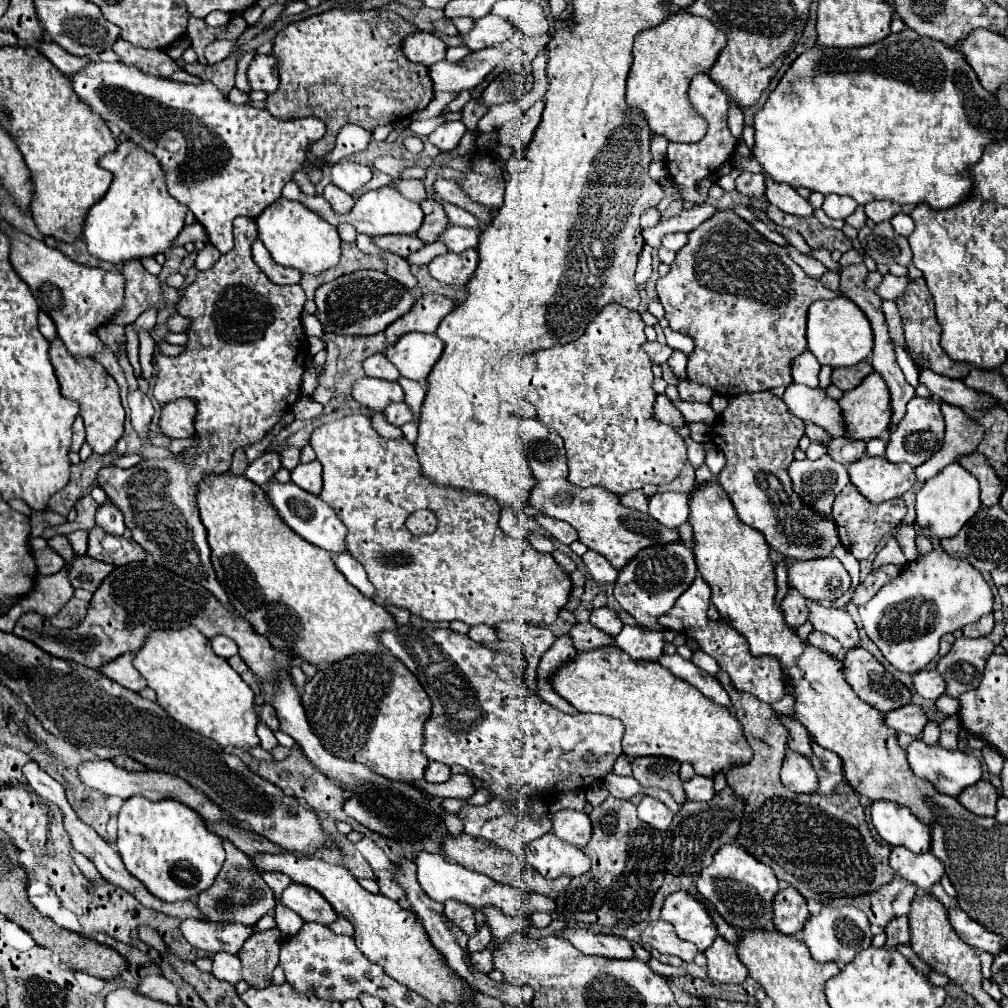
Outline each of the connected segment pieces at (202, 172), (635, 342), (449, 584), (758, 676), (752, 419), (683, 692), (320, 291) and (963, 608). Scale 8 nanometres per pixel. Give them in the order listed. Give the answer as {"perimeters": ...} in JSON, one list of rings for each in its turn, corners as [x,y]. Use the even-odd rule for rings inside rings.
{"perimeters":[[[[91,62],[85,70],[81,70],[77,76],[73,76],[71,82],[73,82],[73,88],[75,88],[75,92],[79,94],[79,98],[81,98],[83,102],[87,102],[95,114],[99,114],[101,118],[105,118],[107,122],[111,120],[111,122],[119,124],[121,132],[123,132],[129,140],[133,140],[135,144],[139,144],[141,148],[145,148],[147,152],[151,152],[151,154],[157,156],[157,160],[161,162],[161,166],[163,166],[163,170],[165,170],[165,174],[167,174],[169,194],[171,194],[173,198],[177,198],[179,202],[183,202],[183,204],[195,214],[197,222],[205,228],[205,232],[207,232],[207,236],[209,236],[209,242],[211,242],[221,254],[227,254],[227,252],[233,248],[233,234],[231,234],[231,222],[233,222],[233,218],[235,218],[235,216],[241,216],[241,214],[251,216],[251,218],[257,218],[269,204],[273,204],[273,202],[281,196],[283,186],[285,186],[287,182],[291,182],[291,180],[293,180],[293,174],[295,174],[297,170],[301,170],[303,164],[307,162],[307,150],[309,150],[309,146],[311,146],[315,140],[319,140],[319,138],[325,136],[325,124],[323,124],[321,120],[317,120],[317,118],[277,120],[277,118],[273,118],[267,110],[259,110],[259,108],[249,106],[249,104],[237,106],[237,104],[229,102],[229,100],[219,92],[219,88],[217,88],[215,84],[211,84],[211,82],[201,82],[201,86],[199,86],[199,84],[193,86],[193,84],[179,84],[179,82],[173,82],[173,80],[161,80],[161,78],[145,76],[141,70],[137,70],[137,68],[133,68],[133,66],[125,66],[125,64],[121,64],[121,62],[113,62],[113,64],[109,64],[109,62]]],[[[607,304],[607,306],[603,308],[603,314],[601,314],[601,316],[595,316],[595,318],[587,324],[585,334],[579,336],[575,342],[569,342],[569,344],[557,346],[557,348],[549,348],[549,350],[541,350],[541,352],[533,352],[533,354],[529,354],[529,356],[517,360],[515,368],[511,370],[511,386],[513,386],[513,390],[515,390],[521,398],[529,400],[529,402],[537,408],[539,420],[541,420],[545,426],[557,430],[559,436],[563,438],[563,442],[565,442],[565,452],[567,452],[567,466],[569,466],[567,480],[569,480],[571,484],[577,484],[579,488],[601,486],[601,488],[605,488],[605,490],[609,490],[609,492],[613,492],[613,494],[623,494],[623,492],[629,492],[629,490],[641,490],[645,484],[657,484],[657,486],[659,486],[659,484],[667,484],[667,482],[675,480],[675,478],[681,474],[683,466],[685,466],[687,448],[685,448],[685,442],[683,442],[683,438],[679,436],[677,428],[667,426],[667,424],[659,422],[659,420],[653,416],[657,394],[655,394],[655,390],[653,390],[651,360],[649,360],[647,352],[643,350],[643,344],[645,344],[645,340],[647,340],[645,334],[643,334],[643,328],[645,328],[645,324],[643,324],[639,312],[627,310],[627,308],[621,306],[621,304]]],[[[353,414],[353,416],[345,416],[345,418],[339,418],[335,422],[329,422],[329,424],[323,424],[319,426],[313,436],[311,436],[311,446],[317,454],[317,460],[321,462],[323,466],[323,490],[321,490],[321,498],[333,506],[337,510],[337,514],[341,516],[341,522],[345,522],[345,526],[349,528],[349,534],[347,534],[347,552],[351,552],[351,556],[361,562],[367,570],[367,576],[371,580],[371,584],[377,588],[377,598],[383,602],[383,604],[395,604],[399,608],[407,608],[411,614],[417,614],[421,616],[423,620],[429,620],[429,622],[453,622],[453,620],[461,620],[469,626],[473,624],[487,624],[487,626],[495,626],[499,622],[509,622],[509,620],[515,620],[515,622],[527,622],[527,624],[553,624],[561,612],[561,608],[567,604],[569,600],[569,594],[571,594],[571,588],[573,588],[573,582],[571,582],[571,576],[553,560],[551,554],[543,554],[543,552],[537,552],[527,540],[515,540],[507,534],[503,534],[503,530],[499,528],[499,512],[501,512],[501,506],[497,504],[497,500],[493,500],[491,496],[485,496],[485,494],[477,494],[477,492],[469,492],[469,490],[459,490],[459,488],[443,488],[443,486],[437,486],[433,480],[429,480],[423,472],[421,472],[421,464],[417,460],[417,454],[413,450],[413,446],[407,442],[407,438],[399,438],[399,440],[385,440],[383,436],[379,436],[373,426],[371,426],[371,420],[363,414]],[[415,510],[431,510],[433,514],[439,514],[439,528],[435,530],[435,534],[429,534],[429,536],[413,536],[407,528],[405,528],[405,520],[411,512]]],[[[697,576],[693,580],[693,584],[689,586],[689,590],[685,590],[677,604],[665,614],[661,616],[661,624],[669,630],[679,630],[683,632],[687,638],[693,638],[697,640],[699,648],[709,654],[711,658],[717,660],[719,668],[725,670],[729,676],[731,676],[731,682],[735,688],[739,688],[741,692],[749,692],[753,696],[757,696],[759,700],[771,704],[771,702],[777,702],[779,698],[785,696],[785,686],[783,686],[783,678],[781,678],[781,668],[777,664],[777,660],[773,660],[771,656],[767,658],[753,658],[749,654],[749,644],[747,640],[737,632],[733,630],[729,624],[725,624],[723,620],[719,622],[713,622],[709,620],[707,616],[707,610],[709,610],[709,598],[711,598],[711,590],[709,590],[709,584]]],[[[745,392],[739,396],[729,396],[727,408],[719,416],[719,422],[713,424],[713,432],[711,432],[711,436],[715,436],[715,444],[723,450],[727,458],[725,468],[717,476],[717,484],[721,484],[721,488],[727,492],[739,518],[751,528],[757,528],[759,532],[763,532],[767,538],[767,544],[773,550],[793,560],[809,560],[813,556],[831,554],[833,548],[839,544],[835,522],[809,516],[811,508],[801,504],[801,498],[793,492],[789,484],[789,476],[785,472],[785,468],[793,460],[793,450],[797,448],[797,442],[803,434],[805,434],[803,420],[793,416],[787,404],[783,402],[783,398],[775,396],[773,392]]],[[[603,646],[579,654],[577,660],[561,666],[561,670],[555,672],[553,688],[579,712],[595,712],[619,718],[625,724],[623,754],[627,758],[665,756],[679,764],[689,762],[695,774],[713,778],[731,766],[747,764],[753,756],[753,750],[743,736],[743,726],[729,708],[705,698],[697,688],[685,684],[685,680],[677,680],[677,676],[665,672],[665,668],[661,668],[657,662],[633,660],[631,656],[625,656],[625,652],[621,652],[617,646]]],[[[359,270],[317,288],[315,316],[325,332],[347,334],[347,336],[369,336],[383,332],[393,320],[397,320],[397,316],[409,312],[413,300],[415,296],[407,288],[401,288],[401,284],[397,284],[385,272]]],[[[931,550],[907,562],[897,578],[881,586],[867,604],[859,606],[859,616],[867,636],[879,646],[883,656],[897,670],[915,674],[937,656],[943,634],[977,622],[991,610],[993,592],[981,572],[969,562],[949,556],[945,550]]]]}

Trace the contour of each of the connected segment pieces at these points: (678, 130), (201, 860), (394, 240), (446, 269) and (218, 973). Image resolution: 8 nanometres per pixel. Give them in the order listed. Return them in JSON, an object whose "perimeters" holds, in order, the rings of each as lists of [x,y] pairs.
{"perimeters":[[[[687,12],[671,14],[659,26],[637,34],[625,100],[629,108],[643,112],[651,134],[665,136],[671,142],[699,142],[705,136],[707,122],[691,106],[687,88],[695,74],[709,72],[723,46],[725,34],[717,26]]],[[[131,796],[121,806],[117,850],[127,870],[165,902],[195,902],[199,892],[213,884],[225,860],[221,838],[207,830],[203,818],[193,808],[177,800],[151,802],[145,796]]],[[[413,234],[413,236],[375,236],[373,244],[381,250],[393,252],[401,258],[407,258],[409,254],[417,252],[419,248],[423,248],[425,244]]],[[[465,250],[461,254],[447,252],[433,258],[429,264],[429,274],[447,286],[465,286],[477,268],[477,250]]],[[[217,952],[213,956],[213,976],[225,980],[229,984],[237,984],[241,980],[241,960],[229,952]]]]}

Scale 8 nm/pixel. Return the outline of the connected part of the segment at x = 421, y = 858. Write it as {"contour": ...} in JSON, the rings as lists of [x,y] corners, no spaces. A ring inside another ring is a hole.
{"contour":[[[419,852],[419,856],[415,858],[417,864],[417,880],[421,884],[421,888],[425,890],[425,894],[437,902],[445,902],[445,900],[457,900],[457,902],[465,902],[471,908],[481,908],[481,906],[497,906],[501,908],[505,914],[509,916],[519,916],[519,914],[533,914],[537,910],[543,912],[555,912],[557,904],[555,898],[551,896],[543,896],[543,894],[531,894],[529,900],[523,898],[523,894],[513,888],[513,886],[503,886],[479,872],[467,870],[457,862],[449,862],[447,858],[443,858],[441,854],[431,854],[431,852]]]}

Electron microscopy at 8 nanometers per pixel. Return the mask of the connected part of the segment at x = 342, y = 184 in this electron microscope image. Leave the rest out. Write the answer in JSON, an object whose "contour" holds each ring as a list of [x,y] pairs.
{"contour":[[[337,162],[331,166],[331,174],[333,174],[333,184],[349,194],[353,194],[357,188],[361,188],[373,178],[371,168],[357,162]]]}

